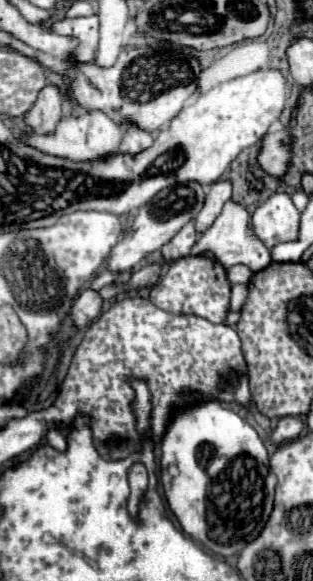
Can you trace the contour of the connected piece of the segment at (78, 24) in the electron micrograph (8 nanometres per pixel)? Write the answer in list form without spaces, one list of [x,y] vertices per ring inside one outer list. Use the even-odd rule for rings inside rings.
[[[89,16],[89,18],[63,18],[51,24],[51,30],[57,34],[65,34],[65,36],[75,36],[79,38],[81,46],[77,50],[79,60],[87,62],[95,56],[95,48],[99,44],[99,20],[97,16]]]

